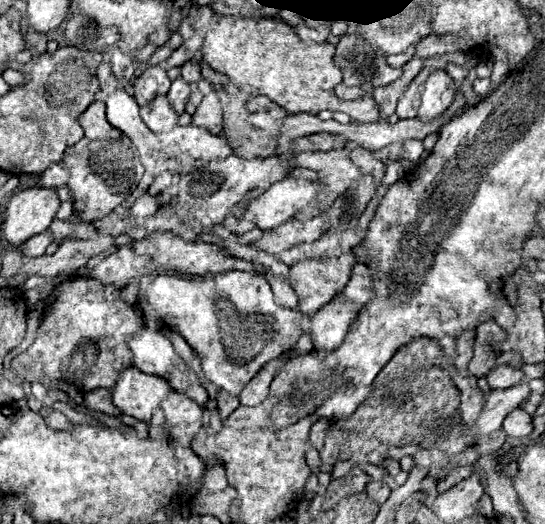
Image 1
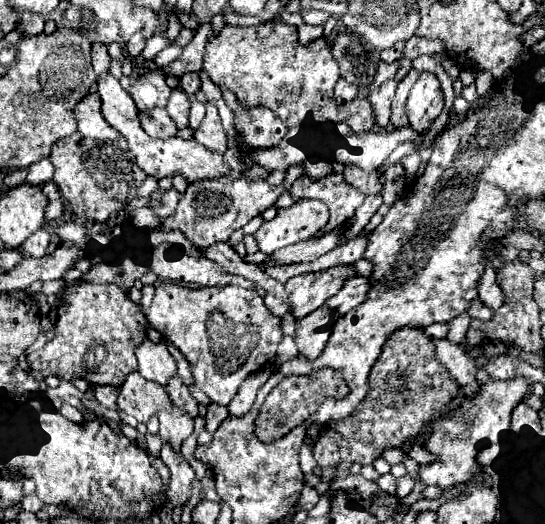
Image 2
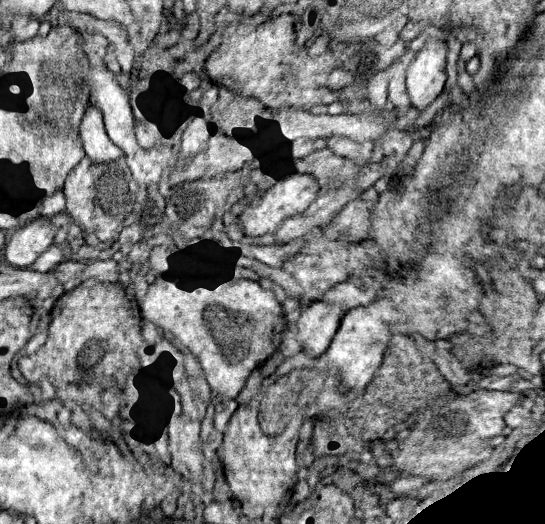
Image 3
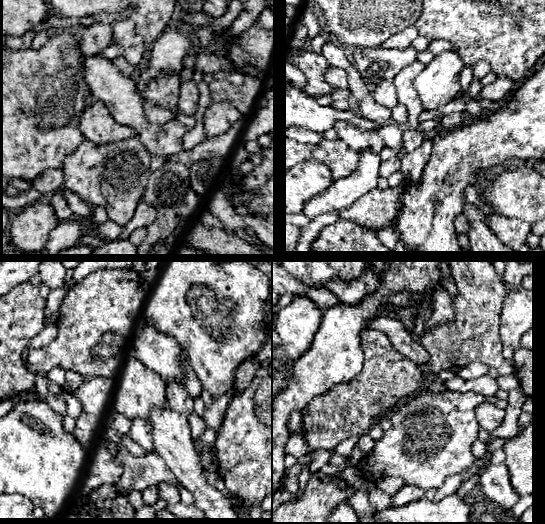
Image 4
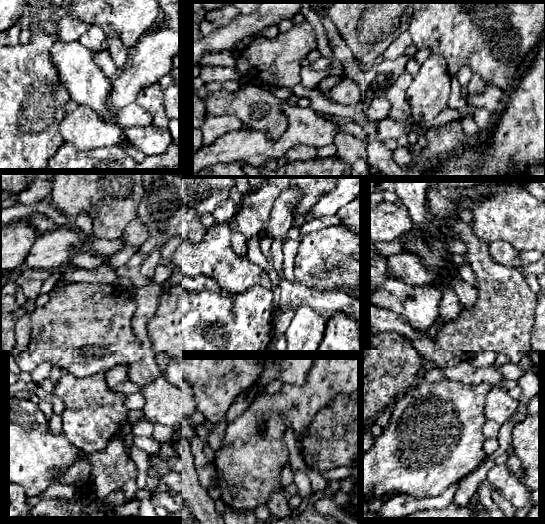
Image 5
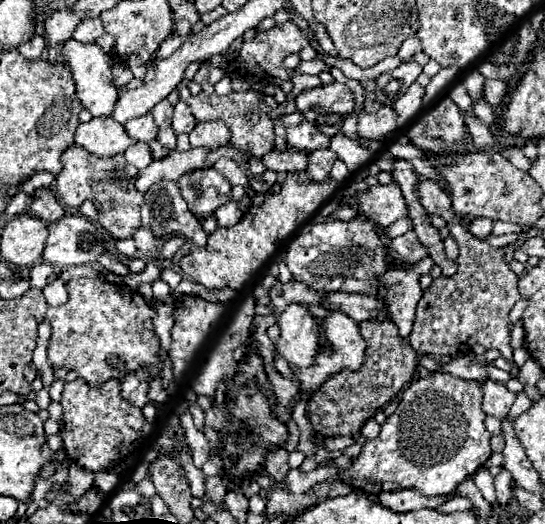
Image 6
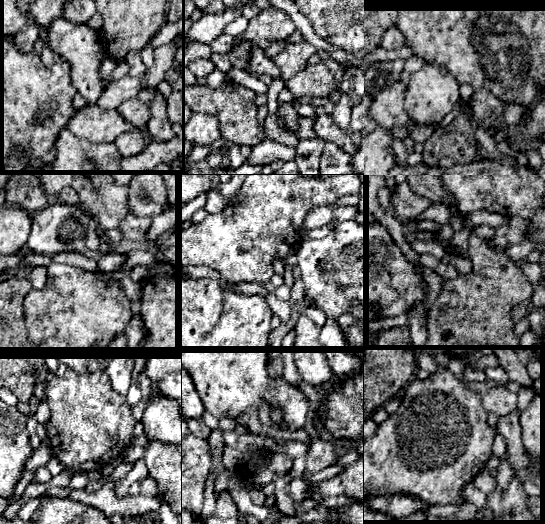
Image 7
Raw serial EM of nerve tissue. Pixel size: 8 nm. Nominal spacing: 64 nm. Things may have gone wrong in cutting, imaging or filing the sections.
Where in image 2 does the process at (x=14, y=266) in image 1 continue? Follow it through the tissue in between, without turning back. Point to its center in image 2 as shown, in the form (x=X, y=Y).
(x=8, y=258)

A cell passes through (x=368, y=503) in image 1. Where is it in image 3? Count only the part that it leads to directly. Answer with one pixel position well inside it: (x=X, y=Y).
(x=333, y=510)

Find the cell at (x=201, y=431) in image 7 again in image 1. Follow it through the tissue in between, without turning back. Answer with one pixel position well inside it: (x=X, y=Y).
(x=182, y=378)

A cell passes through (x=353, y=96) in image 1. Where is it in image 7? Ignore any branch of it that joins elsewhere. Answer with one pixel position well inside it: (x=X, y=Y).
(x=314, y=82)

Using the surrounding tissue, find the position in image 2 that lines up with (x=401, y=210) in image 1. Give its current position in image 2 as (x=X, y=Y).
(x=399, y=226)

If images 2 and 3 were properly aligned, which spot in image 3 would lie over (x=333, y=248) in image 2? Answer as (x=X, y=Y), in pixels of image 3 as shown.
(x=329, y=226)

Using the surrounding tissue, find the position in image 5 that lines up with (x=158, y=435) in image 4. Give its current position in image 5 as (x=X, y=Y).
(x=177, y=435)

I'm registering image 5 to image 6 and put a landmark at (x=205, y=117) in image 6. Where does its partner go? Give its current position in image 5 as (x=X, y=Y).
(x=215, y=112)

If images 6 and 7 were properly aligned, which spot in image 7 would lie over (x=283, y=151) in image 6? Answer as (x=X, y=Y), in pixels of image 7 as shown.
(x=276, y=141)

